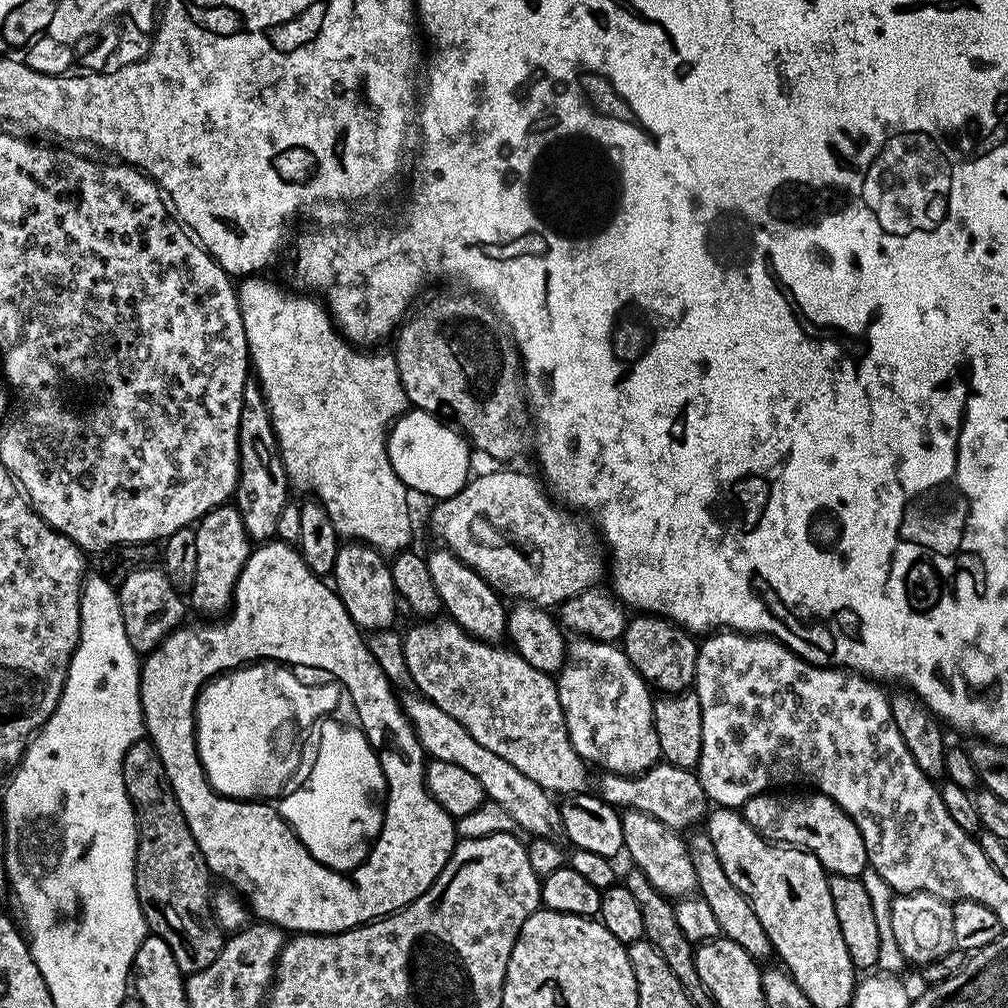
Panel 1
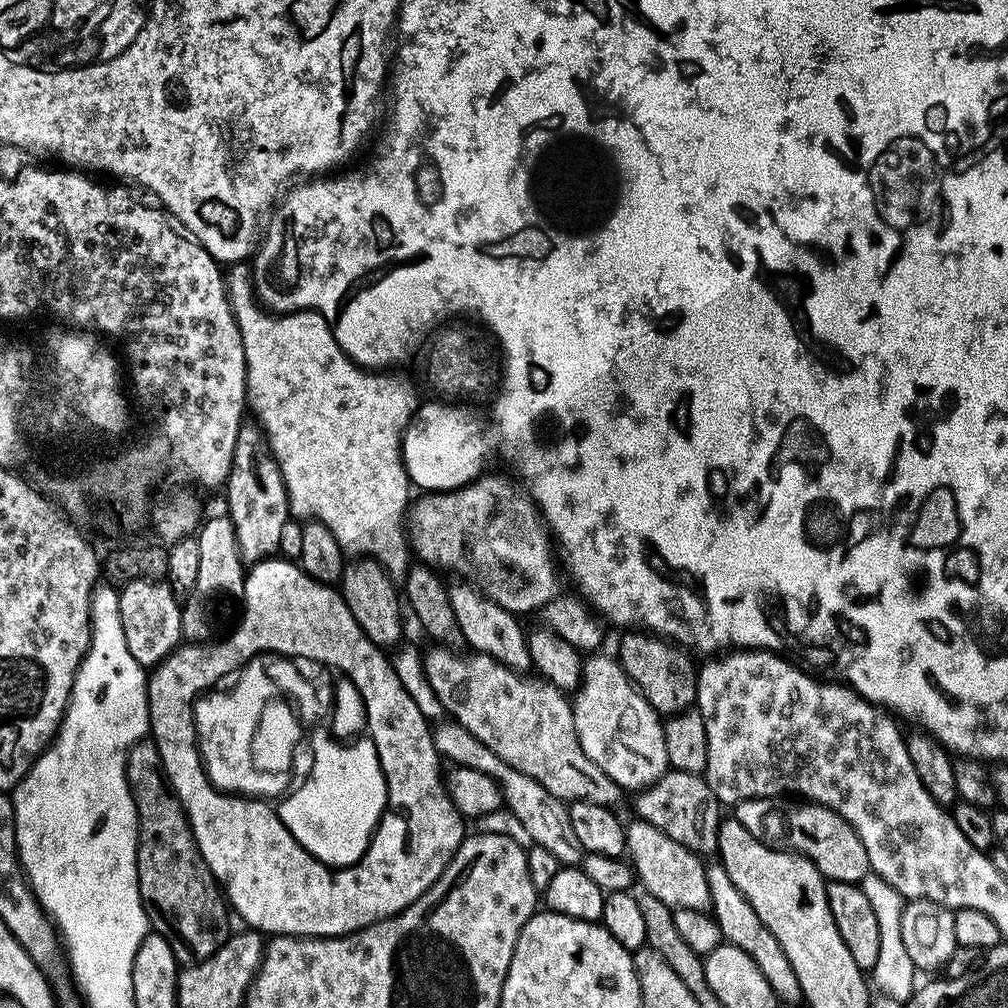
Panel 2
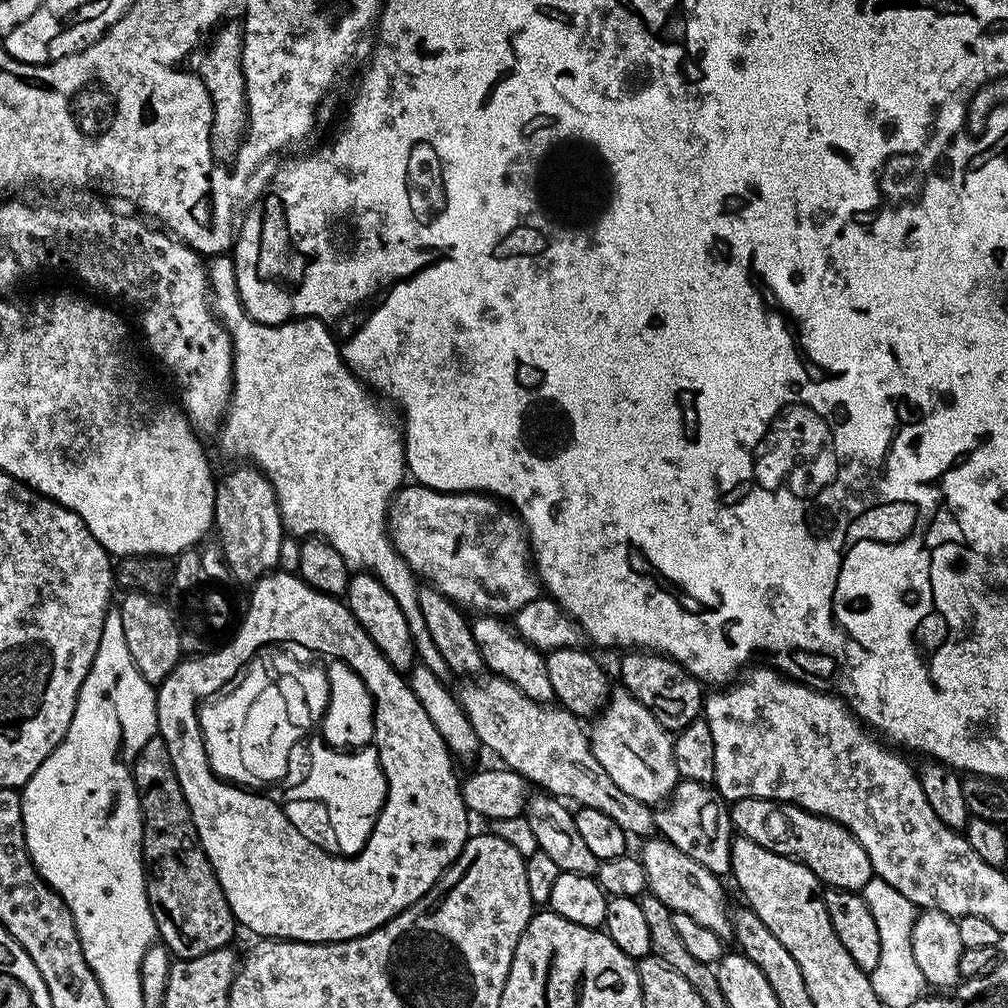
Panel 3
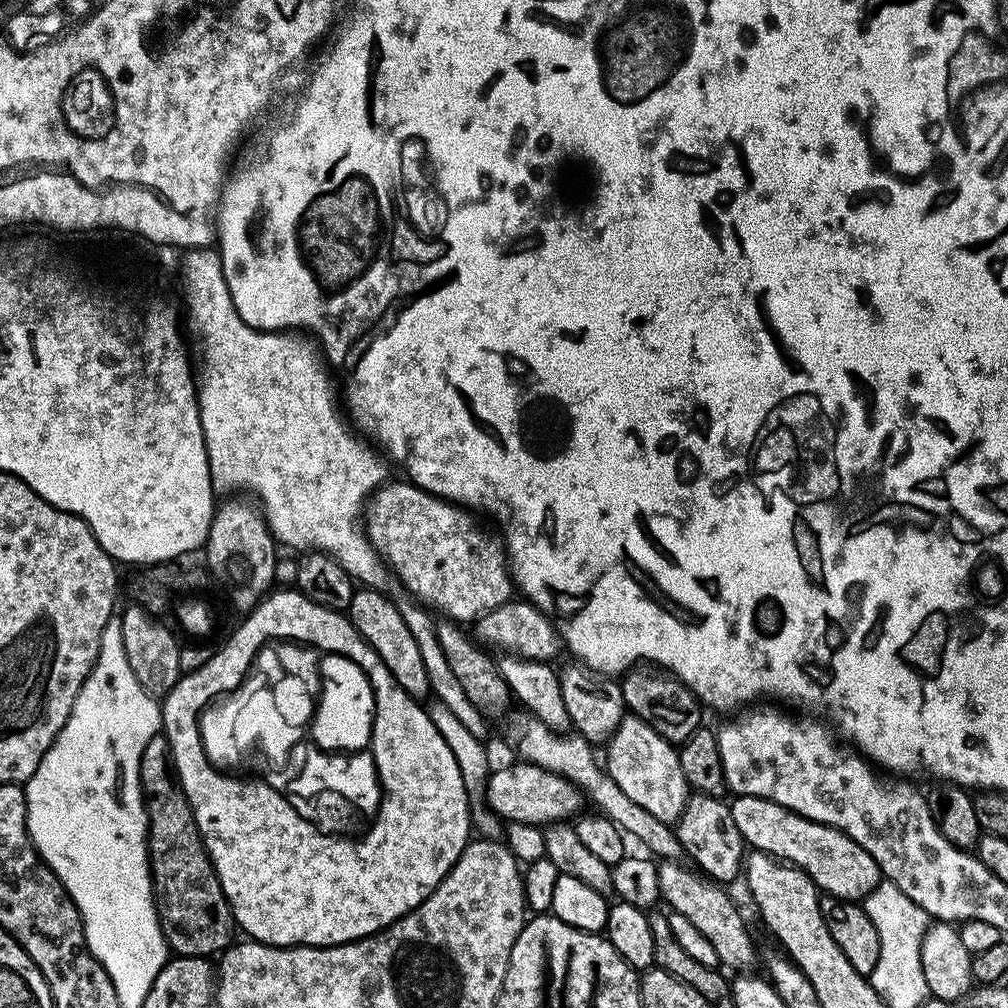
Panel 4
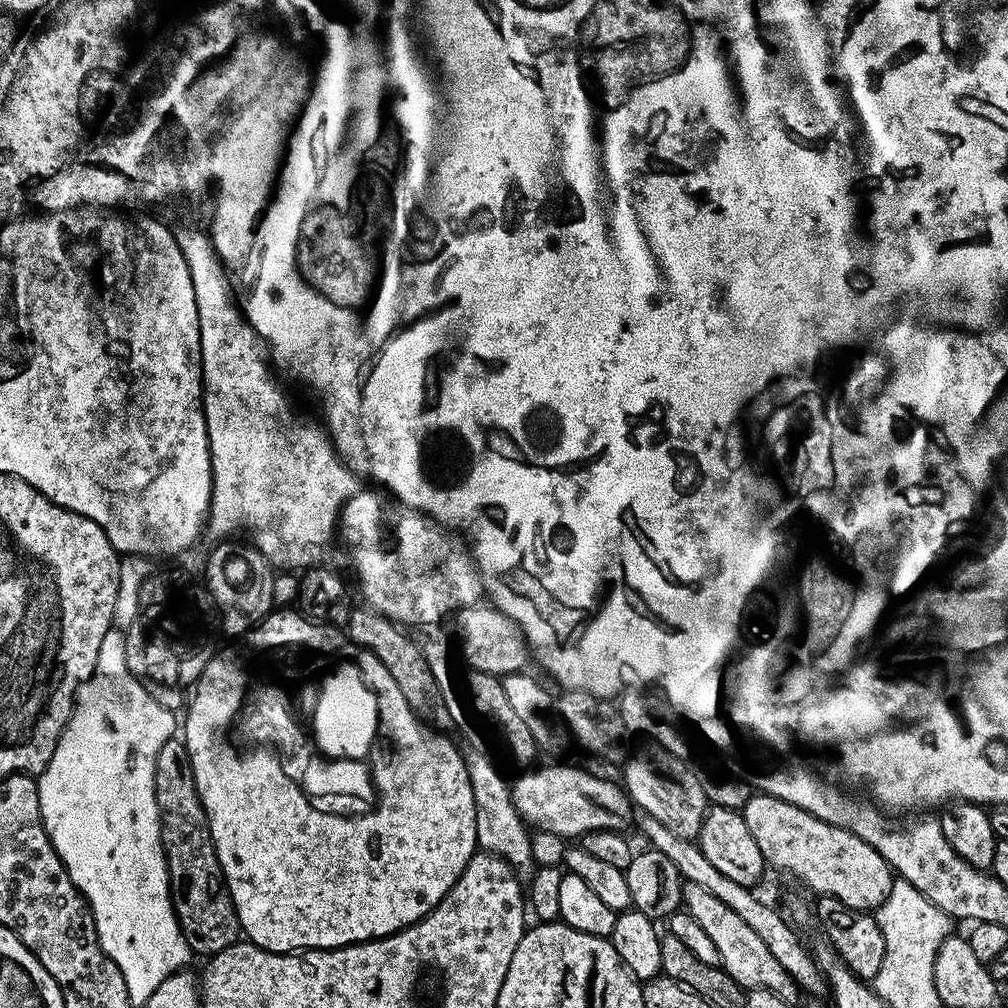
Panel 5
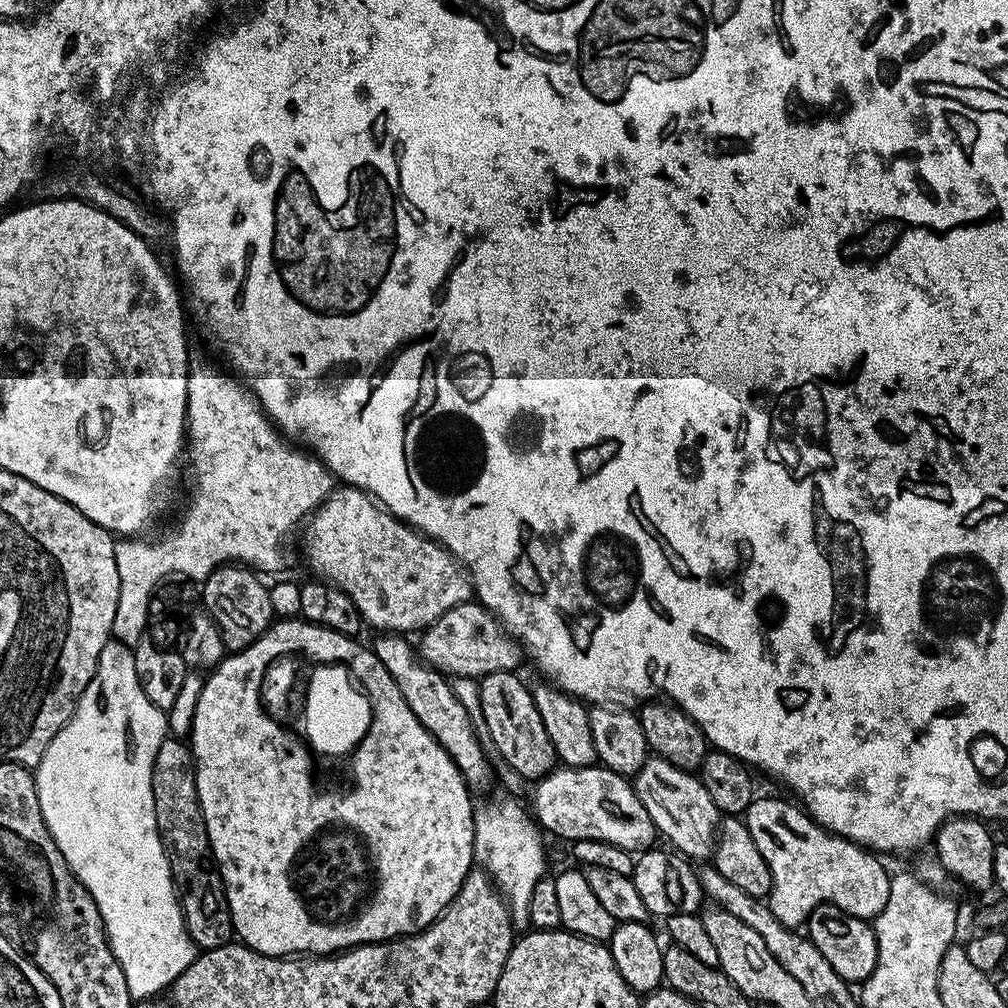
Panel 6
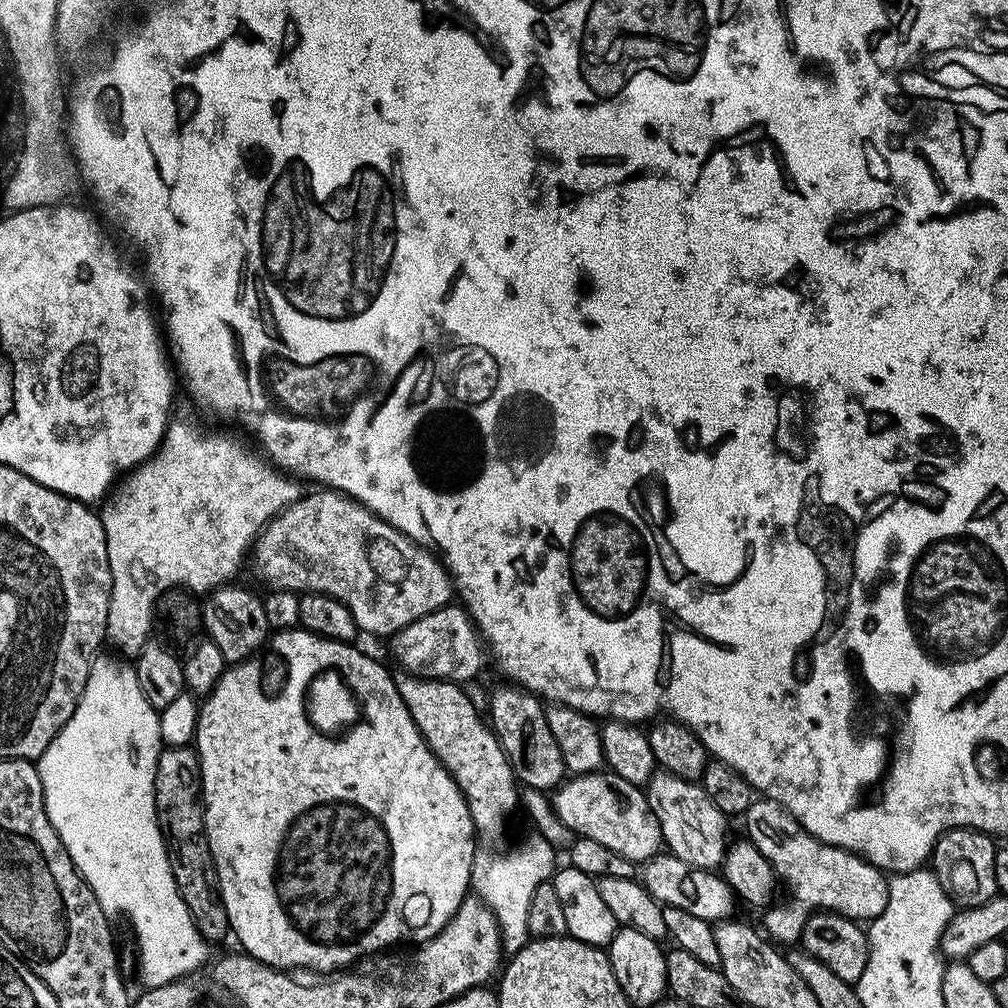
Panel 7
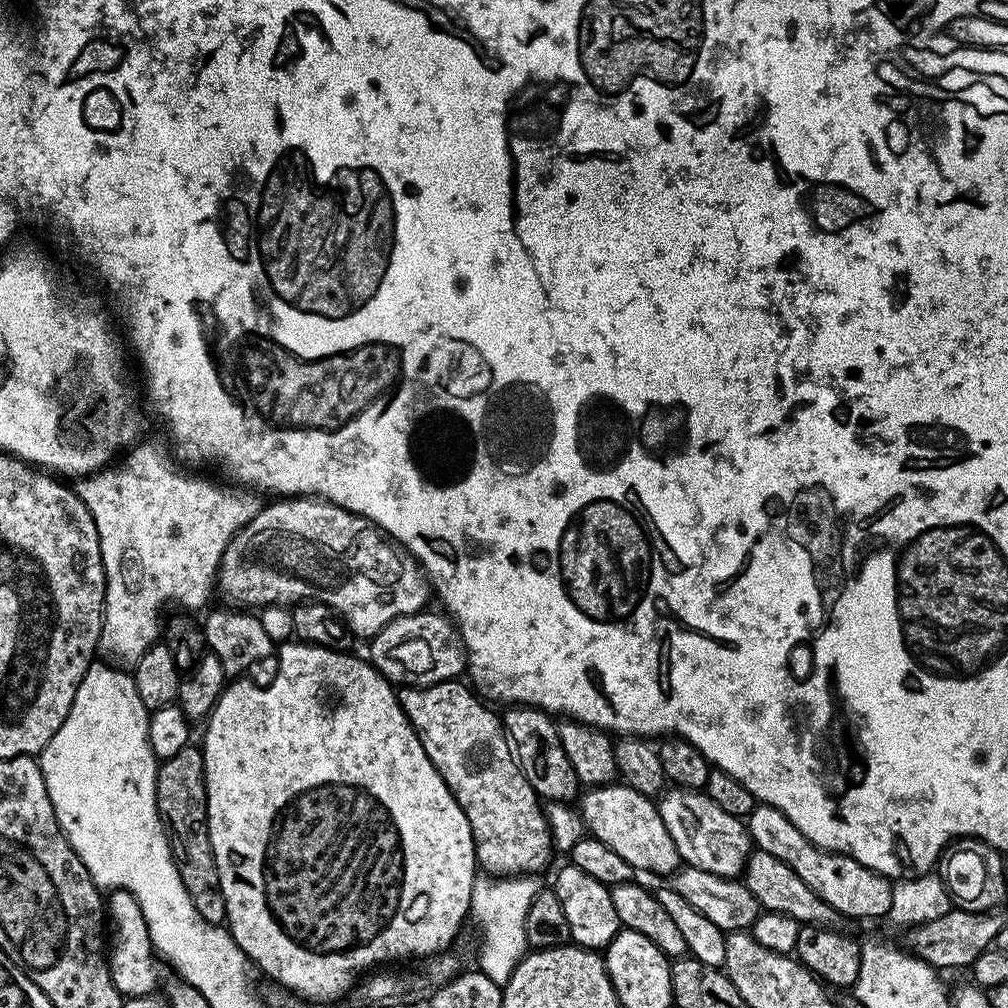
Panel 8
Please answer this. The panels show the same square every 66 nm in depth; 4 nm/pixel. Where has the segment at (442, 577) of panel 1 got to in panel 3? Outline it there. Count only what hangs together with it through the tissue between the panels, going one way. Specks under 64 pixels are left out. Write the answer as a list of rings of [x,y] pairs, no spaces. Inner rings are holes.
[[[487,614],[477,615],[475,619],[471,621],[474,646],[478,646],[478,654],[482,654],[485,669],[491,675],[500,676],[506,682],[518,686],[526,698],[539,704],[548,704],[553,695],[550,674],[546,674],[545,653],[528,644],[507,619]]]

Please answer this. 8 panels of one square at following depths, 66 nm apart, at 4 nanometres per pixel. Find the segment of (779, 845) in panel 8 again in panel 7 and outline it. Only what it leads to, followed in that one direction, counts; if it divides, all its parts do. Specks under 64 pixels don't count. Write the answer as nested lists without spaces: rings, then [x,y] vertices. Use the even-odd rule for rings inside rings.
[[[767,798],[753,799],[750,810],[742,817],[742,823],[748,827],[747,839],[751,840],[754,846],[758,846],[758,850],[776,871],[777,877],[783,883],[784,880],[788,883],[788,888],[798,903],[809,904],[809,909],[812,910],[831,910],[857,922],[874,921],[878,914],[882,914],[882,910],[886,910],[889,877],[863,856],[848,852],[845,848],[835,848],[811,836],[780,804]]]

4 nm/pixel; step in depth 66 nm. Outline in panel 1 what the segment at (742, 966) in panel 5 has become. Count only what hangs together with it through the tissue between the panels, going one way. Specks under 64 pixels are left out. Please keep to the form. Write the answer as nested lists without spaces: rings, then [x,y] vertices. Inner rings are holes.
[[[635,810],[625,811],[620,821],[627,855],[632,855],[636,863],[633,865],[639,872],[646,874],[646,878],[650,878],[650,886],[669,898],[683,898],[697,891],[694,862],[690,862],[685,837],[677,829],[668,828],[658,822],[658,818],[650,818],[650,814]]]

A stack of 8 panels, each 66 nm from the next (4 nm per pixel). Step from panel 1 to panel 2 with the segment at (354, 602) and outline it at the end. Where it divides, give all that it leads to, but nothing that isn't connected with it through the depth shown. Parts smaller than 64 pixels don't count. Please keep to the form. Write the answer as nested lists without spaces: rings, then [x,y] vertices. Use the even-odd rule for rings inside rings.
[[[356,558],[345,563],[338,591],[344,597],[346,606],[350,606],[350,614],[354,614],[358,626],[362,626],[362,630],[366,634],[366,638],[370,638],[370,642],[380,645],[385,650],[401,643],[400,635],[404,632],[404,620],[400,617],[402,596],[392,577],[378,561]]]

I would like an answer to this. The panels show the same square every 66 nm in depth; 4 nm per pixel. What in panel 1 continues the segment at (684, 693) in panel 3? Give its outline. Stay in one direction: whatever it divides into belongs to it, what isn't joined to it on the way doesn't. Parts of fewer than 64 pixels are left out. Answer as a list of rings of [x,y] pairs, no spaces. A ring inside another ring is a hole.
[[[651,614],[633,615],[625,626],[622,647],[626,658],[630,658],[630,666],[634,666],[634,670],[638,670],[640,677],[657,693],[679,694],[695,685],[698,644],[674,621]]]

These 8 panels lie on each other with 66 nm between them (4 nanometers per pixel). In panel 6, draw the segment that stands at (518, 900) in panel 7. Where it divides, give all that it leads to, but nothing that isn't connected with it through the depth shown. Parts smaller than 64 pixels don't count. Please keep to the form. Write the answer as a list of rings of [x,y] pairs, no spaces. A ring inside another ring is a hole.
[[[501,798],[492,800],[475,809],[474,846],[472,859],[492,877],[493,884],[500,890],[512,915],[512,927],[524,930],[529,927],[530,897],[534,886],[549,871],[548,856],[544,853],[545,833],[538,827],[531,811],[524,808],[519,799]]]

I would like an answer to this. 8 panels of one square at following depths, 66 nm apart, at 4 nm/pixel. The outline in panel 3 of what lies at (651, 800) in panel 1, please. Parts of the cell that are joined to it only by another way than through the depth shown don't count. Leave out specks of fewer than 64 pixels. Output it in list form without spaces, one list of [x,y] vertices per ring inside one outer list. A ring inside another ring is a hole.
[[[680,780],[671,797],[655,809],[659,835],[678,846],[682,854],[690,854],[698,866],[706,866],[714,875],[724,878],[732,871],[734,829],[729,805],[712,784]]]

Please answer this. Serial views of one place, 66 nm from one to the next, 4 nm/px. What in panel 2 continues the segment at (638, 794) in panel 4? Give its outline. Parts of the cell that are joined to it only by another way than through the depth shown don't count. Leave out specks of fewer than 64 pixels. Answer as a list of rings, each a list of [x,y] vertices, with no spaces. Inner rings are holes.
[[[592,654],[584,660],[584,674],[580,678],[580,686],[571,697],[572,713],[574,714],[574,730],[578,734],[578,742],[590,758],[613,782],[622,790],[639,790],[649,788],[658,782],[669,771],[670,765],[666,758],[666,738],[664,725],[659,712],[654,711],[650,702],[630,682],[630,678],[622,670],[619,659],[615,655],[600,656]]]

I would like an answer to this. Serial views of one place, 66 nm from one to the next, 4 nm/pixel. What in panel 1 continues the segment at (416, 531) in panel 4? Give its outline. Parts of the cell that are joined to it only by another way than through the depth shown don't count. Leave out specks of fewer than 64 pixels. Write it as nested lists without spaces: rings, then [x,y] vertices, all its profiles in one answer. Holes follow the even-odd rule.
[[[524,472],[473,475],[464,488],[458,490],[458,494],[433,503],[432,532],[443,547],[473,568],[501,597],[516,596],[512,598],[552,610],[565,600],[600,584],[600,575],[606,572],[606,552],[597,529],[587,519],[571,511],[560,513],[557,501],[549,495],[545,485],[533,476],[527,476]]]

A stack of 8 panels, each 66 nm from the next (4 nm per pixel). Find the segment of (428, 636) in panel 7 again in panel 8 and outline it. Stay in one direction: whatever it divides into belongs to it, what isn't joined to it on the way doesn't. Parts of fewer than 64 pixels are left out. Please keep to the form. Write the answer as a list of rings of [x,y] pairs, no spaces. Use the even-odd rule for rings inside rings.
[[[425,610],[394,618],[377,636],[371,637],[367,659],[393,686],[429,688],[443,680],[463,677],[466,672],[464,642],[455,624],[443,611]]]

